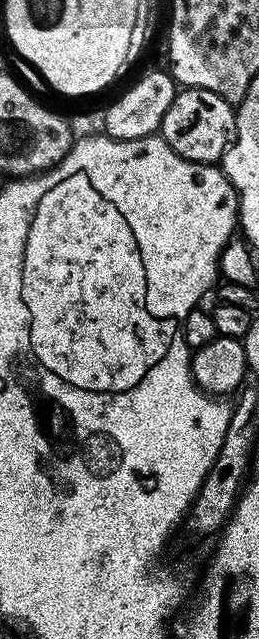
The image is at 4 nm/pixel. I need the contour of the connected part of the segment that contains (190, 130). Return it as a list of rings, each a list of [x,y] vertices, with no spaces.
[[[182,87],[168,105],[164,121],[160,128],[162,140],[180,157],[197,163],[221,164],[223,155],[234,141],[236,126],[235,104],[224,101],[220,93],[211,93],[209,89]]]

